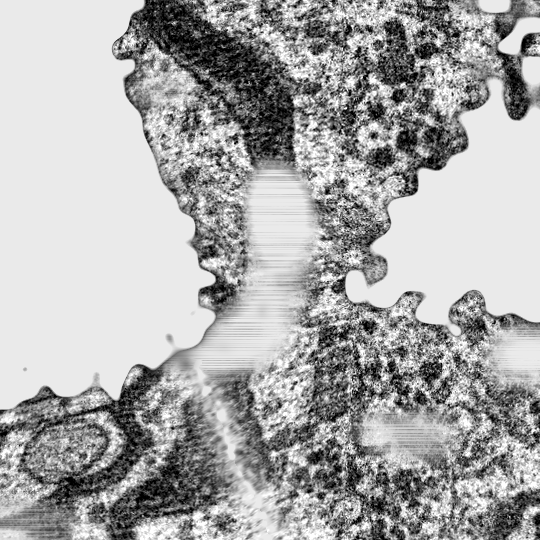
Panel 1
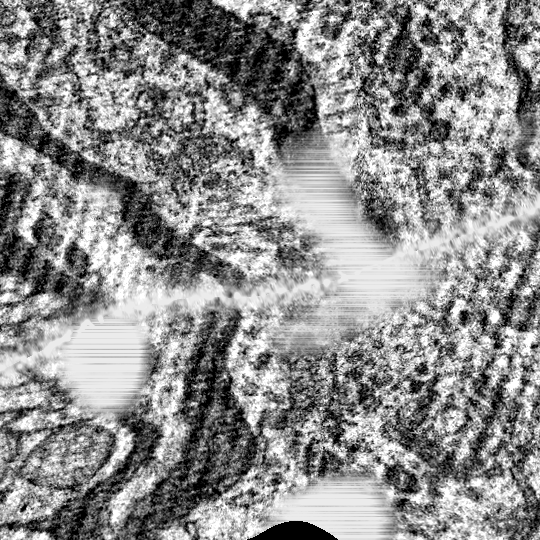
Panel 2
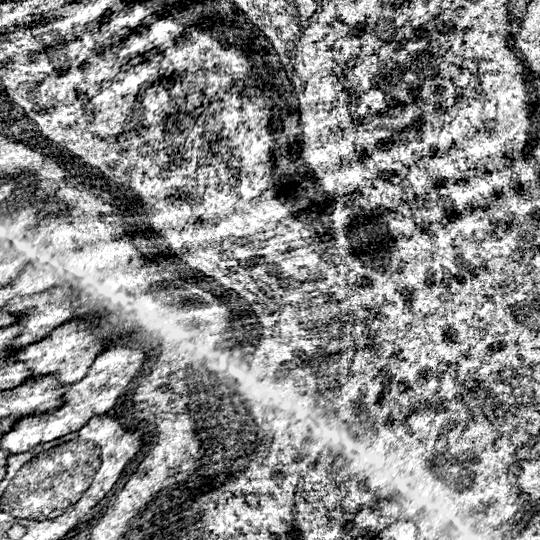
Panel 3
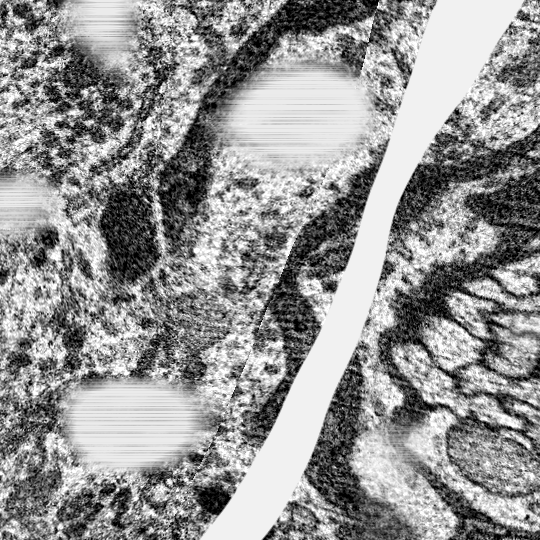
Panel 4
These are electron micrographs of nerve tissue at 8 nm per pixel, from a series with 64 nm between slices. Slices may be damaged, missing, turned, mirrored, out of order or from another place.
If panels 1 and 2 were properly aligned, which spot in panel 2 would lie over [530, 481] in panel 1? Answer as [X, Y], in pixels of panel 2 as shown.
[539, 482]

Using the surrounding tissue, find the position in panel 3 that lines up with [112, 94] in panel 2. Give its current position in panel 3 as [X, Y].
[114, 98]

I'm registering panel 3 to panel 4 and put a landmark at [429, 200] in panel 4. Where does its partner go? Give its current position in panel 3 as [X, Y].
[128, 219]

